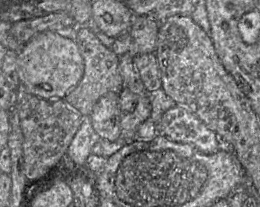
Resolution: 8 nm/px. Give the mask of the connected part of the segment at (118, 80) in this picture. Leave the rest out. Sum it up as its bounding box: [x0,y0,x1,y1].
[64,25,125,117]

